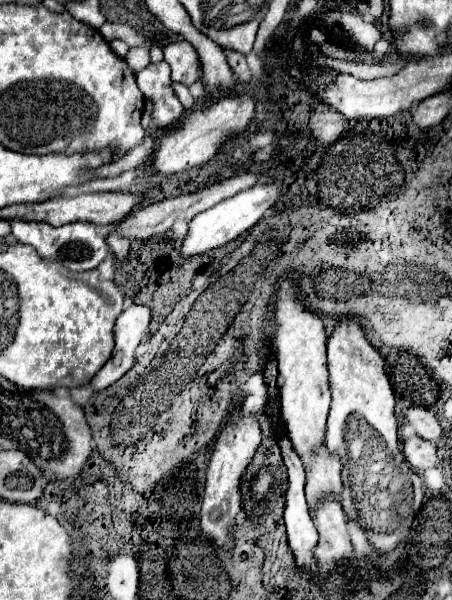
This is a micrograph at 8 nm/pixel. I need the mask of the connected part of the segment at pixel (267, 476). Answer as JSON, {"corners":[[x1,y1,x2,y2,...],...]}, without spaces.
{"corners":[[262,468,256,482,252,484,252,492,254,492,256,500,262,500,262,496,270,490,270,486,272,486,272,474,268,468]]}

